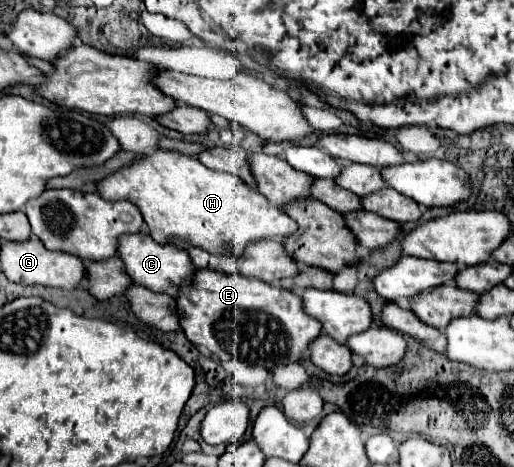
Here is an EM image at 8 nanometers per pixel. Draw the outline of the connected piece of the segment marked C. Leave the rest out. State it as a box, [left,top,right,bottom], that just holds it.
[118,233,194,293]

